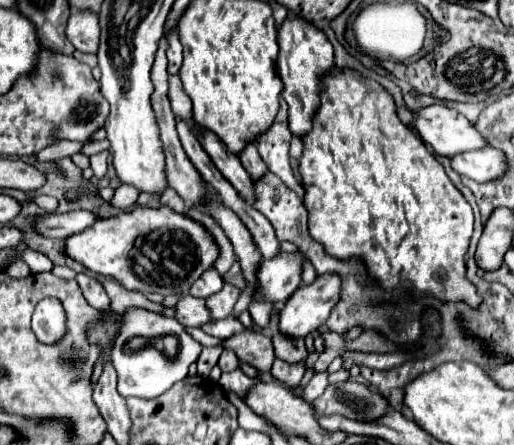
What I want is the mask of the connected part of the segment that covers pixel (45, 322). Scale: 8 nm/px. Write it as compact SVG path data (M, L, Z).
M44 298L32 316L32 330L42 344L56 346L66 336L66 310L60 300Z

